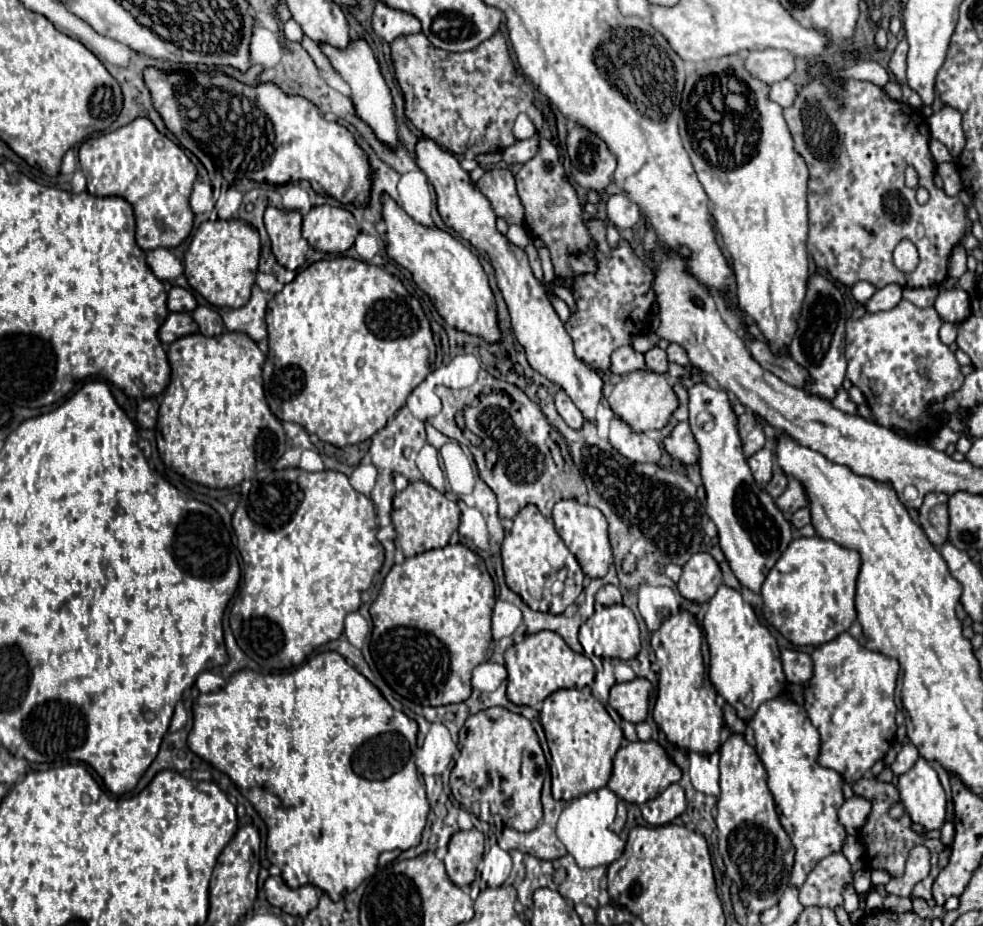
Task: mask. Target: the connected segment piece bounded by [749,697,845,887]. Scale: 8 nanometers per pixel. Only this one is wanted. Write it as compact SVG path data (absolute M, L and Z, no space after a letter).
M783 697L765 701L749 719L749 727L755 733L757 755L769 775L767 785L775 797L779 819L785 831L789 831L797 851L793 865L793 885L801 887L807 873L823 857L841 851L845 839L845 829L837 821L837 809L843 805L841 775L817 763L819 733L811 725L801 705Z

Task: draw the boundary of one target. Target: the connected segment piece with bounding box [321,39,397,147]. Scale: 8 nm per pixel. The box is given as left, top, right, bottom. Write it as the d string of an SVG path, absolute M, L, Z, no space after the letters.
M357 39L357 41L351 41L351 45L345 51L329 47L329 45L321 45L321 49L329 57L329 61L337 69L337 73L343 77L343 81L351 87L351 91L353 91L353 105L357 109L357 115L371 125L371 129L375 131L375 135L383 143L395 147L397 145L397 127L395 127L393 99L391 99L389 87L385 85L385 79L381 77L379 63L375 61L371 47L365 41Z

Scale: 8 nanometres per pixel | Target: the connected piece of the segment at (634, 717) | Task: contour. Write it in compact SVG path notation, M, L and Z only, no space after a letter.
M633 679L629 683L613 685L609 705L629 723L641 723L649 715L651 683L647 679Z

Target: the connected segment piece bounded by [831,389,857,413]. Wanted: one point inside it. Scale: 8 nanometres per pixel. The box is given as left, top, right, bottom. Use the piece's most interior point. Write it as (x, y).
(842, 402)

